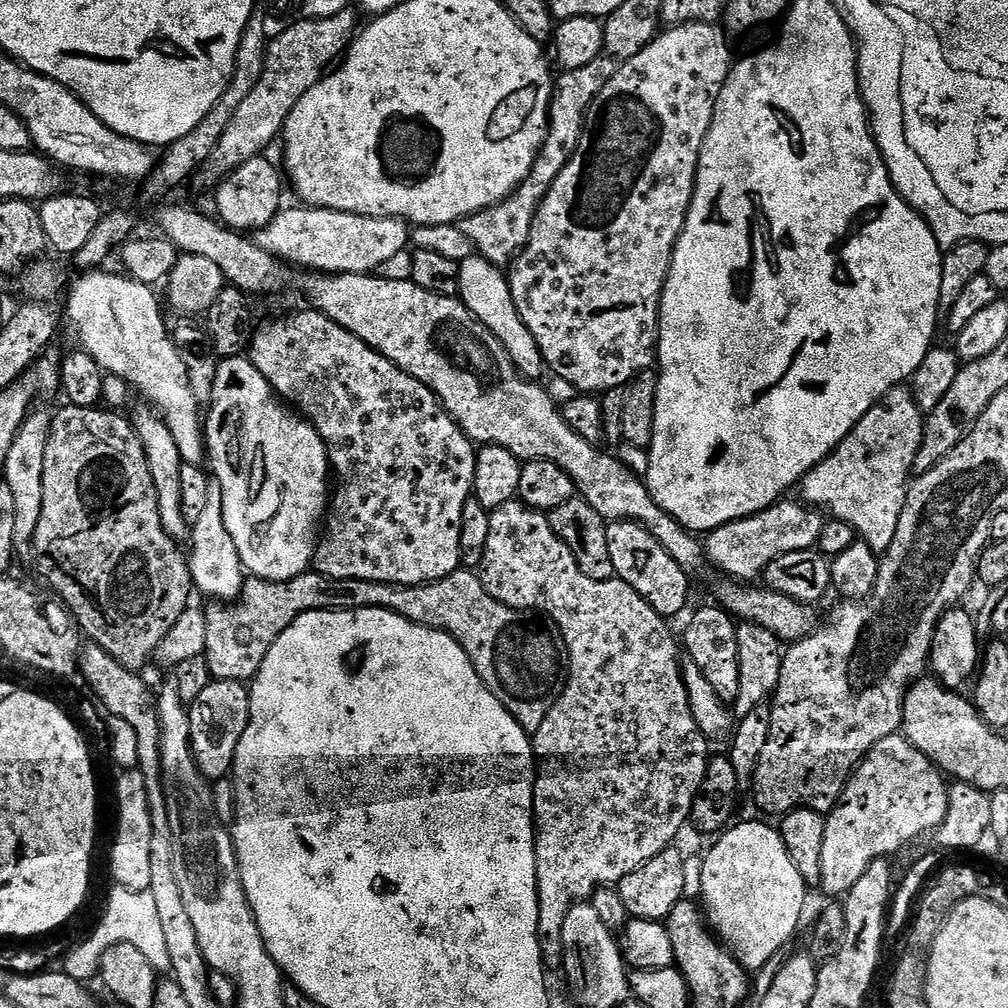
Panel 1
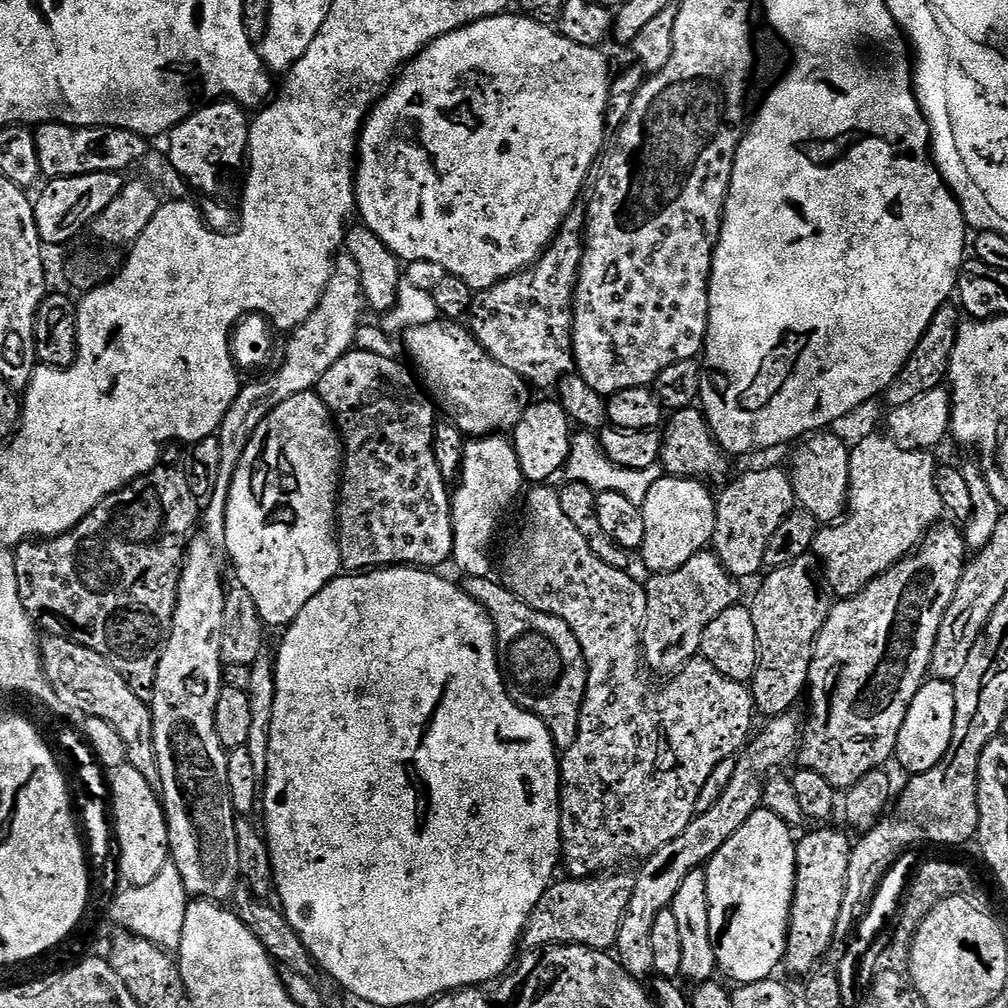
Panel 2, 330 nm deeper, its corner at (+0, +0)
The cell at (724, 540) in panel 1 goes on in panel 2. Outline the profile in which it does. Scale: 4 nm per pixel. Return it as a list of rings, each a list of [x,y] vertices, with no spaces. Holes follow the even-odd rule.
[[[711,550],[694,554],[673,572],[658,572],[646,580],[646,614],[640,630],[642,660],[656,672],[675,674],[689,660],[697,659],[702,634],[722,610],[741,603],[737,577],[731,576]]]

